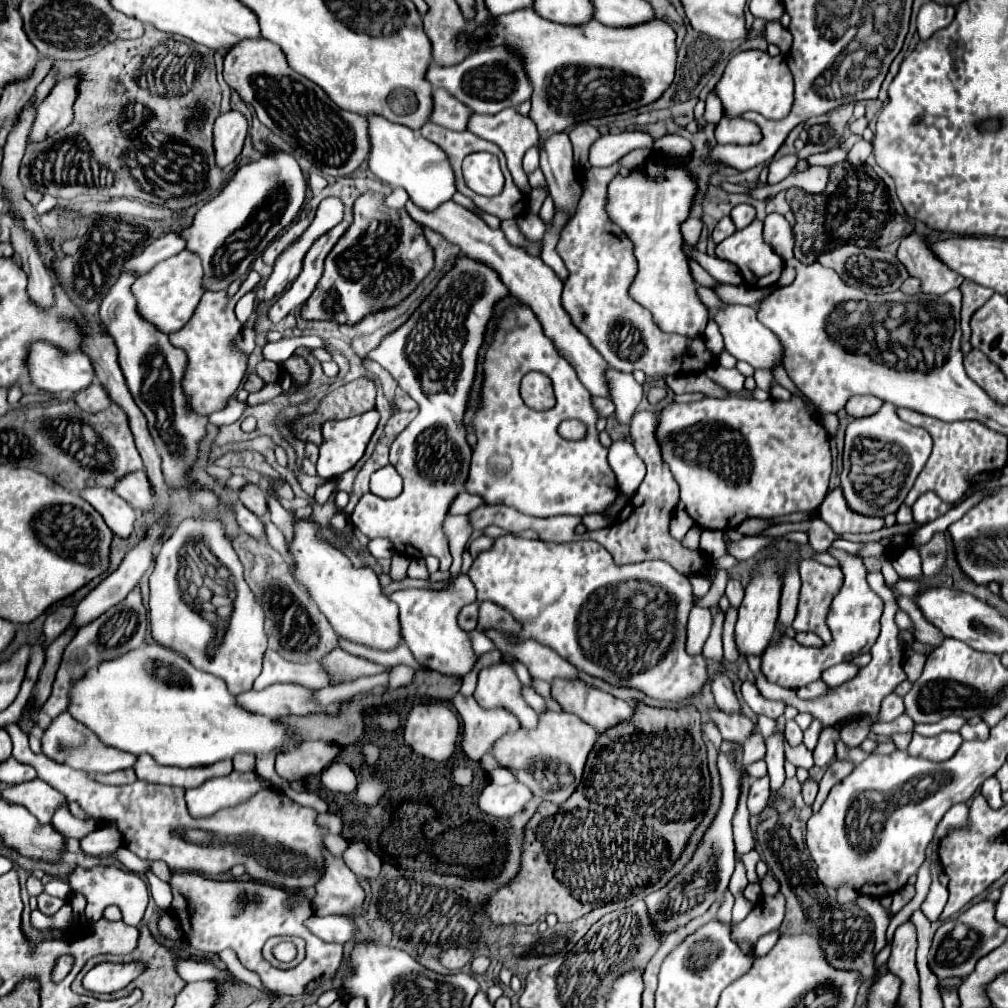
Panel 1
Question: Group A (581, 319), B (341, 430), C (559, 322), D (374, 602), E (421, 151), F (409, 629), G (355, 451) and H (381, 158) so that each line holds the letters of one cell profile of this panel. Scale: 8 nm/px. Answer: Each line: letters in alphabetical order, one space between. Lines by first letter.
A
B G
C
D
E H
F

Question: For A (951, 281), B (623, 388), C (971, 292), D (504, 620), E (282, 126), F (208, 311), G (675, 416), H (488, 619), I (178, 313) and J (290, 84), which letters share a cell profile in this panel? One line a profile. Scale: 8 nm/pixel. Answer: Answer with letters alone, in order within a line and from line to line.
A
B
C
D H
E J
F
G
I

